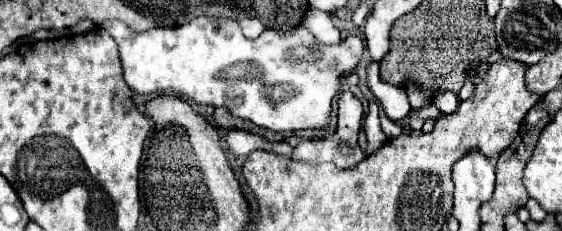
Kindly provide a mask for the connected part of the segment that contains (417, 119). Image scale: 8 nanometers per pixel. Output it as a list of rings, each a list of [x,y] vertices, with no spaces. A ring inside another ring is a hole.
[[[430,104],[430,106],[422,106],[422,108],[410,112],[410,128],[412,128],[412,130],[420,130],[422,124],[424,124],[428,118],[438,120],[440,116],[442,116],[442,112],[440,112],[434,104]]]

